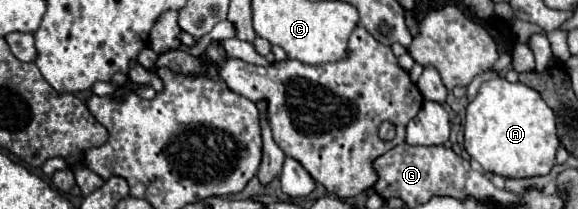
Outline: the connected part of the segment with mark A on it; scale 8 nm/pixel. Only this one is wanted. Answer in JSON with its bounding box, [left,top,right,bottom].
[465,77,559,177]

